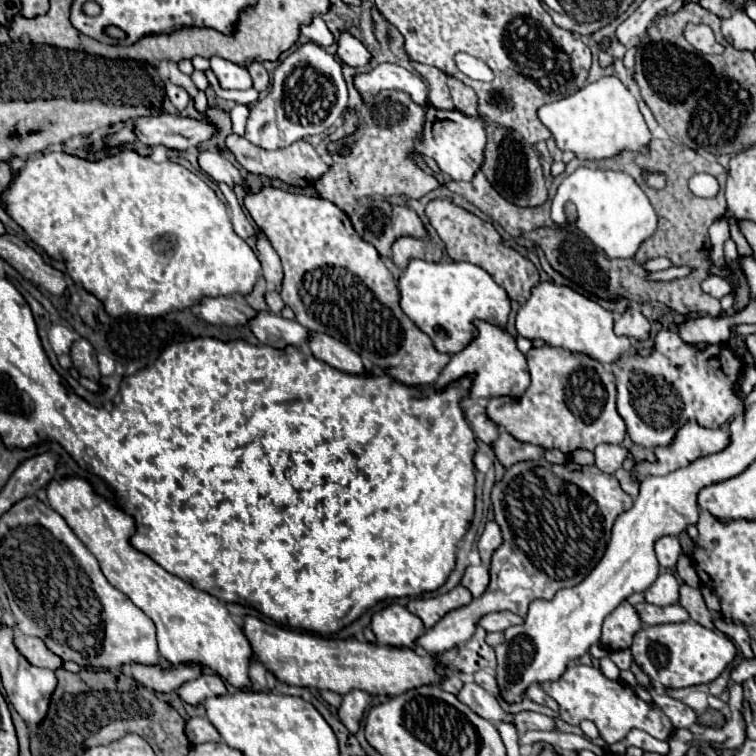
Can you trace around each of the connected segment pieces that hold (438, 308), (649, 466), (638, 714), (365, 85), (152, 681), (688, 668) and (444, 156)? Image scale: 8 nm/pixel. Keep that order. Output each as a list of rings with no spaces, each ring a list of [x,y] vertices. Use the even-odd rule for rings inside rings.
[[[409,259],[403,275],[397,281],[399,305],[415,325],[427,333],[435,347],[443,353],[457,353],[475,337],[473,319],[489,321],[505,329],[507,315],[511,311],[507,293],[491,279],[487,271],[473,263],[453,261],[453,263],[433,263],[423,259]]]
[[[687,421],[673,437],[667,447],[657,447],[655,457],[657,461],[637,461],[633,467],[635,475],[653,477],[653,475],[667,475],[679,467],[687,467],[691,461],[717,453],[729,443],[729,433],[723,429],[707,429],[697,421]]]
[[[569,665],[557,681],[547,681],[541,683],[539,687],[559,703],[559,713],[563,721],[567,721],[569,725],[579,725],[583,719],[593,721],[599,729],[599,735],[607,741],[607,745],[621,741],[631,729],[647,731],[655,739],[663,741],[669,739],[673,731],[671,721],[665,719],[661,709],[653,709],[649,703],[639,699],[627,683],[607,679],[593,665]]]
[[[381,63],[367,75],[355,77],[355,87],[363,93],[363,97],[373,97],[381,89],[399,89],[411,95],[415,103],[427,105],[427,85],[423,79],[401,65]]]
[[[133,663],[131,671],[141,685],[147,685],[147,689],[169,693],[169,691],[177,691],[185,681],[203,675],[203,665],[189,663],[189,667],[159,667],[159,665]]]
[[[695,621],[663,623],[643,627],[633,637],[631,653],[635,663],[655,681],[661,681],[667,689],[691,687],[709,683],[721,675],[721,671],[735,659],[735,645],[725,634],[715,629],[705,629]]]
[[[427,105],[427,117],[423,139],[415,145],[417,153],[425,157],[433,157],[439,165],[439,169],[451,179],[457,181],[471,181],[475,171],[483,163],[483,147],[485,147],[485,129],[483,123],[475,117],[467,117],[459,111],[439,111],[435,107]]]

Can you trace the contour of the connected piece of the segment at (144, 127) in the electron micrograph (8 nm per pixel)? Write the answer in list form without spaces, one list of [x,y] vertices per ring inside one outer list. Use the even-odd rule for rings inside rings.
[[[159,115],[135,119],[135,133],[143,145],[165,145],[171,149],[189,149],[217,135],[217,125],[205,119],[181,115]]]

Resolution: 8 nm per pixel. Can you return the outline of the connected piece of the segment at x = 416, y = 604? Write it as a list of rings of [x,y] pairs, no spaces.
[[[457,585],[455,589],[451,589],[449,593],[439,595],[439,597],[429,597],[429,599],[417,597],[417,599],[411,599],[407,603],[407,609],[423,621],[425,629],[429,629],[445,613],[449,613],[451,609],[457,609],[459,605],[465,605],[467,601],[471,601],[471,593],[467,589],[463,589],[463,585]]]

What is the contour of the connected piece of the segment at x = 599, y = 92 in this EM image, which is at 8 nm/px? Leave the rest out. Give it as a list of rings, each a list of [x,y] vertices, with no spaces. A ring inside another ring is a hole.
[[[605,75],[569,97],[543,105],[539,119],[551,131],[557,147],[573,151],[579,159],[605,159],[623,149],[645,151],[645,145],[651,141],[635,95],[615,75]]]

